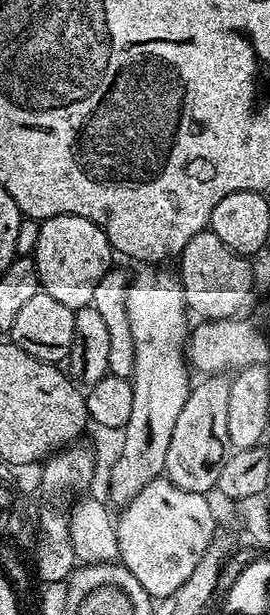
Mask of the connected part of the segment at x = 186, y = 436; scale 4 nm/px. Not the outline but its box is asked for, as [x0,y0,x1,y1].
[165,376,231,494]

